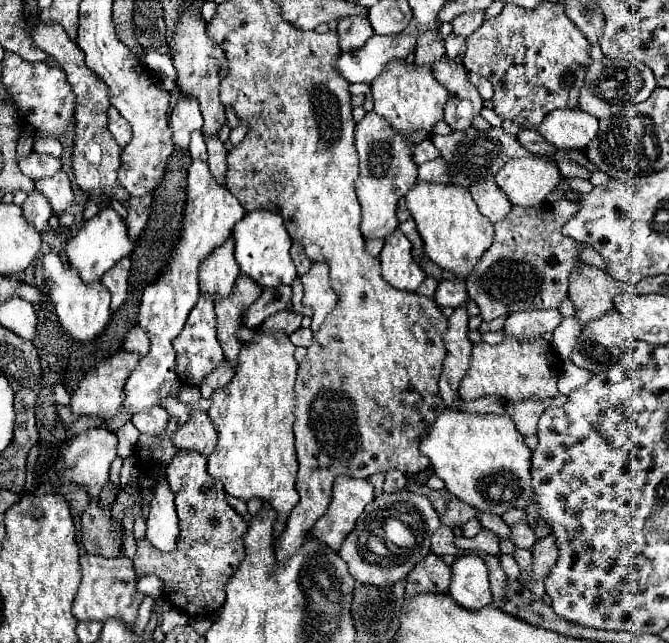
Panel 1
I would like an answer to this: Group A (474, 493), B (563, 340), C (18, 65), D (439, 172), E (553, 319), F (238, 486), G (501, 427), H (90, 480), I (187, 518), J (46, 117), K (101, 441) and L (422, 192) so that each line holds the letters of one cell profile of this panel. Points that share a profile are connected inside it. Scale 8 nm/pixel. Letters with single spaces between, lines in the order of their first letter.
A G
B
C J
D
E
F
H K
I
L

